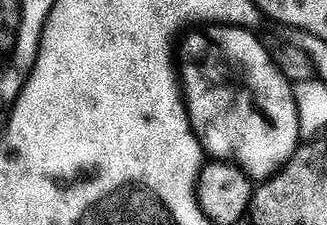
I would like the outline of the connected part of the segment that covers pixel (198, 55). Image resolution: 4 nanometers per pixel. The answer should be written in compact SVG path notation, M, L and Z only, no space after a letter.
M208 24L203 27L204 38L200 38L199 29L192 28L179 39L178 42L178 77L180 89L184 95L184 104L188 107L188 119L192 121L192 129L196 137L200 139L205 151L213 159L231 160L247 171L250 178L254 180L267 180L277 174L282 167L296 155L297 146L301 145L302 135L300 132L300 117L296 107L296 92L293 83L288 83L288 78L276 67L272 54L255 38L251 29L242 26L221 26L219 24Z

